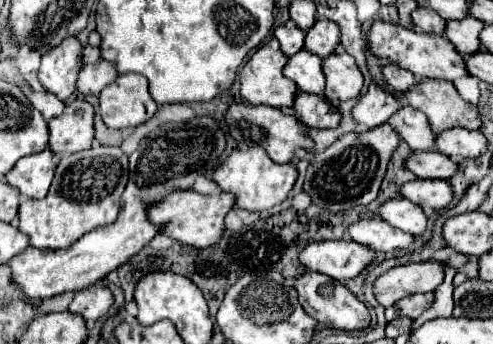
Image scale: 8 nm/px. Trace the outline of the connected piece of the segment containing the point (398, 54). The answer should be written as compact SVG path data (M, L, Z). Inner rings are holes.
M376 21L368 33L368 41L370 41L370 51L386 61L392 61L408 71L412 71L414 75L418 75L420 79L444 79L454 83L460 77L468 77L470 73L466 71L466 61L464 57L454 51L454 45L446 39L446 37L438 37L438 35L422 35L416 33L412 29L404 29L398 27L394 23L382 23Z

